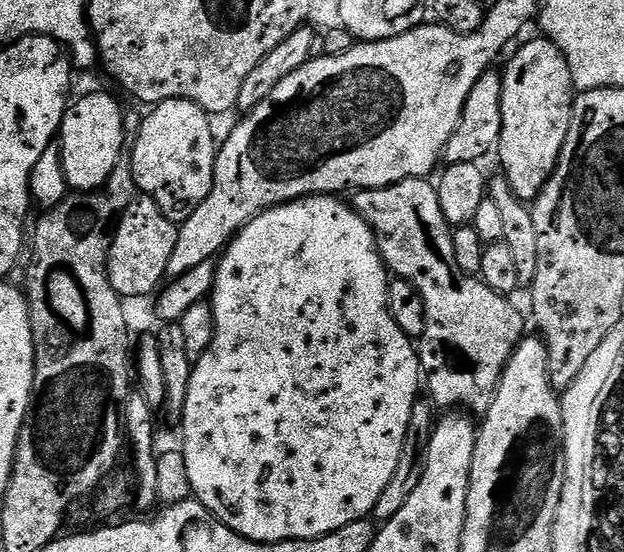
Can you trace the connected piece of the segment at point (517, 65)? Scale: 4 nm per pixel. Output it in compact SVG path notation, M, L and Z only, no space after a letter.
M535 36L512 59L508 67L502 70L500 79L500 144L498 155L504 165L503 177L507 178L510 188L521 202L531 204L536 201L542 188L550 180L554 168L560 159L566 136L570 133L572 119L572 103L574 87L570 64L562 56L562 52L548 38Z

